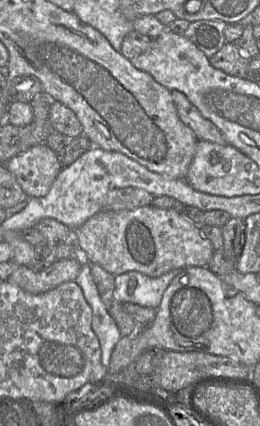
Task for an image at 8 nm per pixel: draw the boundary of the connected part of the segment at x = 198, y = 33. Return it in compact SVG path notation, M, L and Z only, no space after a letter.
M197 20L189 23L183 35L207 57L212 56L224 45L227 23L218 20Z

